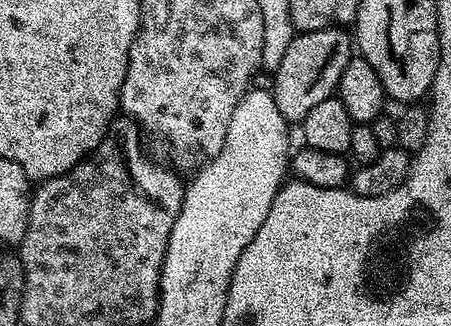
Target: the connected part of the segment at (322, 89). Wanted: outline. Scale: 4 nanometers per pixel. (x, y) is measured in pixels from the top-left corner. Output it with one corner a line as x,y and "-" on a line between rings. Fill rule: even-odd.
345,28
295,32
292,43
288,43
288,51
284,51
284,59
280,59
278,68
272,73
272,92
276,107
280,107
280,115
284,115
288,123
301,123
308,111
312,111
312,107
317,107
324,103
324,99
335,96
340,75
344,75
344,67
348,67
351,56
352,37

